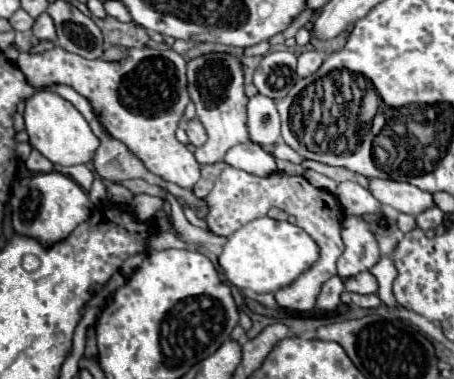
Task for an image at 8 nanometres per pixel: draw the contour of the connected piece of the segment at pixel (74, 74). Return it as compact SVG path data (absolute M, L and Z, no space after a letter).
M54 46L42 54L20 52L16 64L26 74L32 86L68 84L78 94L86 96L94 108L94 114L104 128L118 140L130 146L144 166L166 182L174 182L180 188L192 188L200 178L200 164L194 154L176 140L176 128L190 102L186 92L186 60L174 50L156 48L132 48L126 58L118 62L86 60L78 54L70 54L60 46Z

